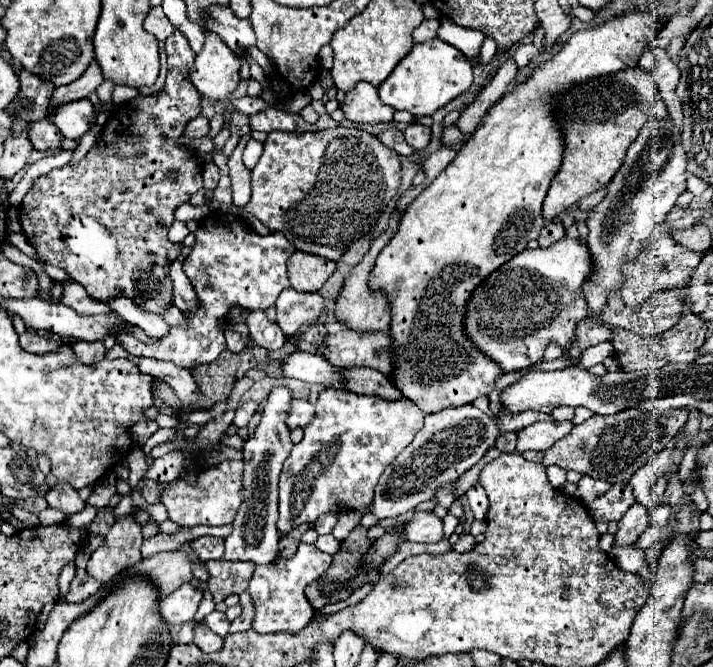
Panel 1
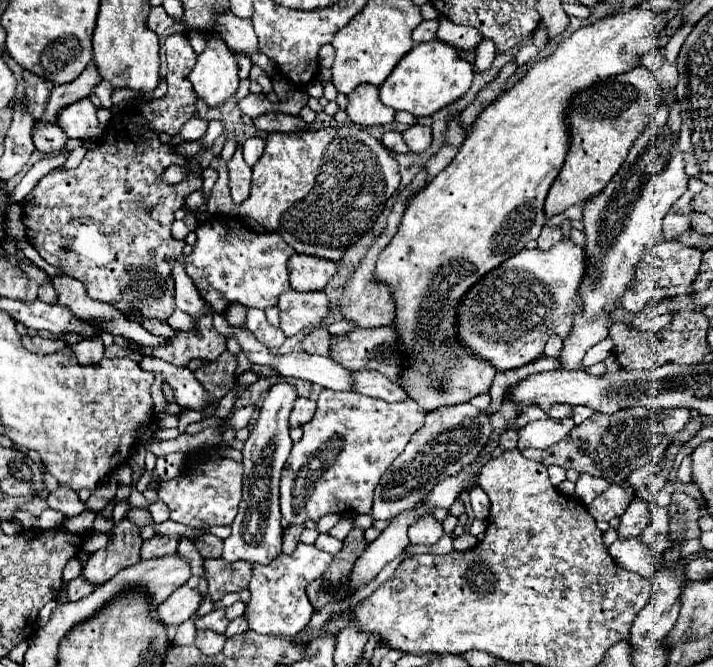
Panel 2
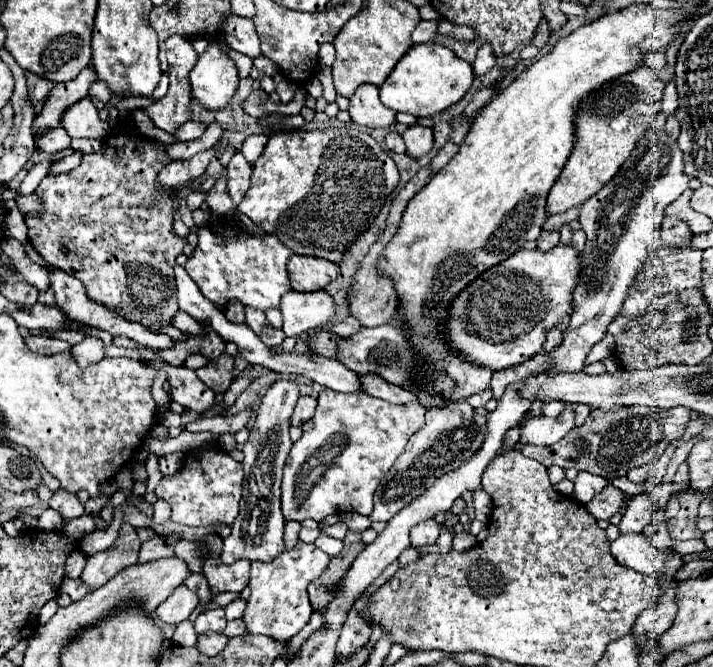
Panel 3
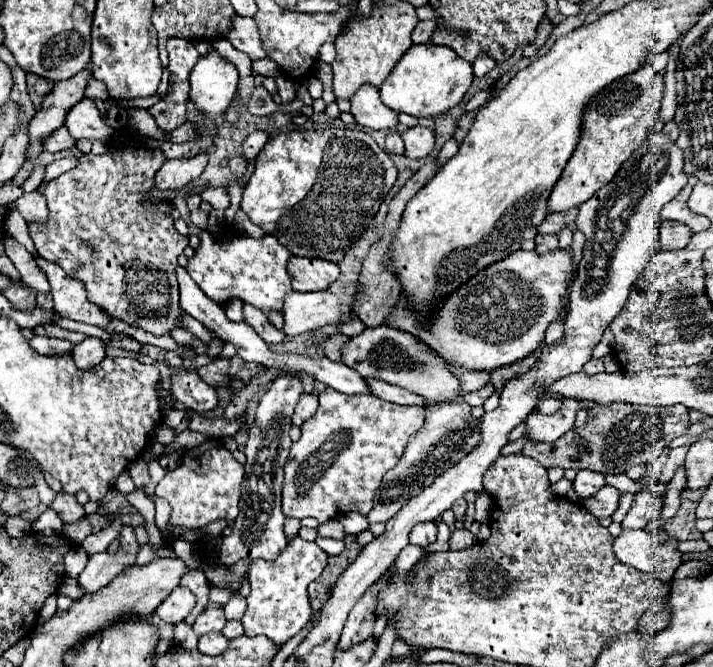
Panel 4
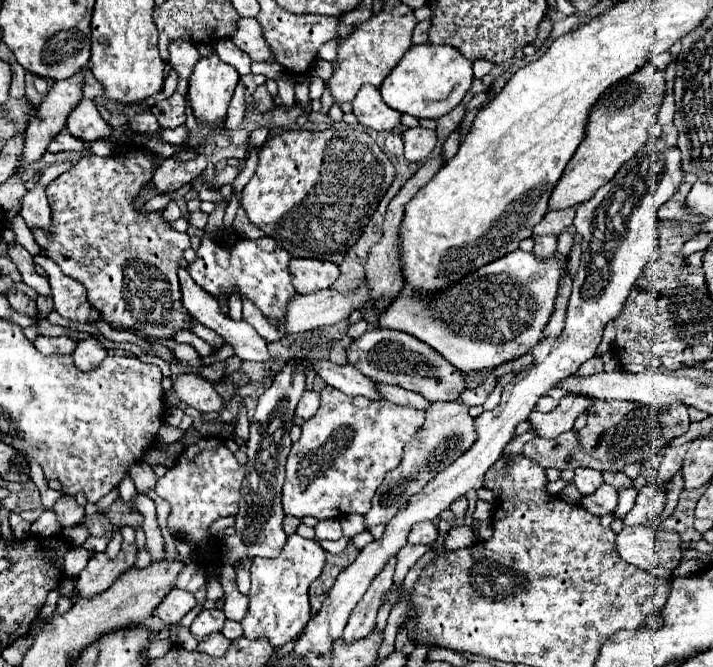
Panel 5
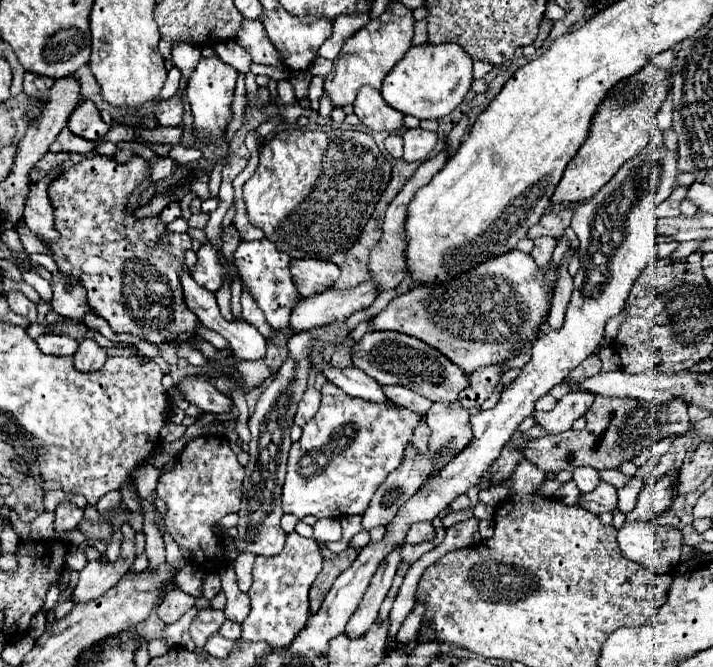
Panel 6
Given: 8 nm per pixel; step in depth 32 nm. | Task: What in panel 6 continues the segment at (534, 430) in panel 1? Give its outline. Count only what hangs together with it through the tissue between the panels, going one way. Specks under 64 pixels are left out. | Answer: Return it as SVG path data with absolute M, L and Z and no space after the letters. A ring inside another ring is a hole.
M568 392L560 398L554 410L550 412L532 412L534 422L546 430L548 436L556 436L564 430L570 430L574 420L584 416L588 408L592 406L594 396L588 396L588 392Z

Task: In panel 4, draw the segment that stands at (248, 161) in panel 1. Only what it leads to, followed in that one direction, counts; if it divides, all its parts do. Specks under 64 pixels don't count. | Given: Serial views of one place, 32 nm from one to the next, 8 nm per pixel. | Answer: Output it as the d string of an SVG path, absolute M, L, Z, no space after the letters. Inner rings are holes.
M252 132L246 140L244 140L244 144L242 144L242 154L244 154L244 158L246 160L256 160L258 158L258 154L260 154L260 150L264 148L264 144L266 144L266 140L268 140L268 134L266 132Z

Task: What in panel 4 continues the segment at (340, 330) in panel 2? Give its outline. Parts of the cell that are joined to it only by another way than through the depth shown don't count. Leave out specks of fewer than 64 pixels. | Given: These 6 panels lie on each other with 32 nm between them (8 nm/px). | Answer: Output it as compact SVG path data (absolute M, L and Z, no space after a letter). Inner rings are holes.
M349 318L340 327L339 331L348 337L354 337L362 333L366 325L359 319Z

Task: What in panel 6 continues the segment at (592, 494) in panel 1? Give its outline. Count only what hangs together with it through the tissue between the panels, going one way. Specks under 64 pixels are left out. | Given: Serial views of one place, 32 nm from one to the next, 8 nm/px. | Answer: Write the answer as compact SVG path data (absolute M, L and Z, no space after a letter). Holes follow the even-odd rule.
M580 466L580 468L574 468L574 482L582 494L592 492L600 484L600 474L594 468Z

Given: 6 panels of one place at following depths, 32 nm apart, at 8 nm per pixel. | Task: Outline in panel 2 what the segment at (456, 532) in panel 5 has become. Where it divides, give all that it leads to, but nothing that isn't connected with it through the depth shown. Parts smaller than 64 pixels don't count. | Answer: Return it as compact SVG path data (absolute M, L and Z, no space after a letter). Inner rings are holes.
M464 532L462 536L458 536L458 538L454 540L454 550L456 550L456 552L466 552L466 550L474 548L476 544L478 544L478 540L476 540L472 534Z

